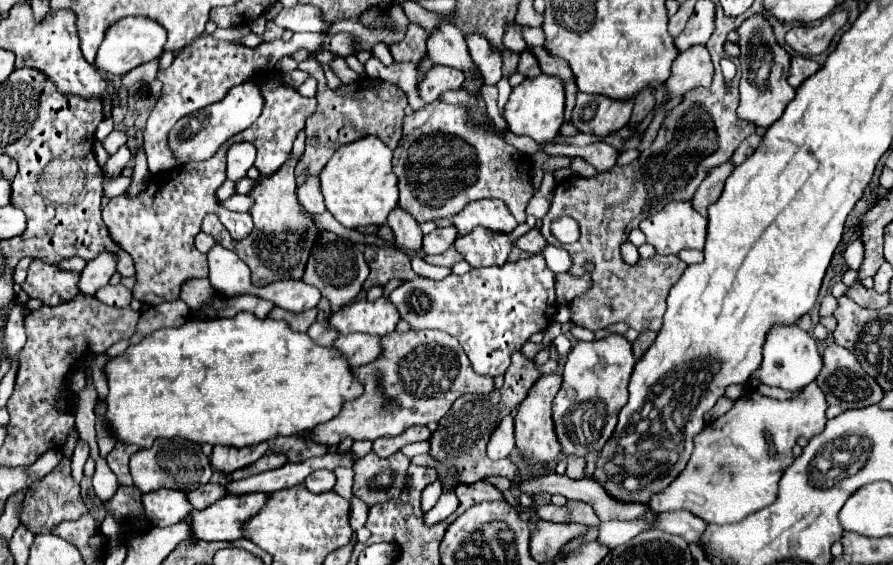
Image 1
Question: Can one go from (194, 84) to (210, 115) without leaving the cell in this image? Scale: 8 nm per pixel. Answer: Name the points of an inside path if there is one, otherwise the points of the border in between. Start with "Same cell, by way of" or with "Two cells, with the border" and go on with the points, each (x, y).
Two cells, with the border (173, 155), (166, 137), (169, 130), (183, 116), (205, 108), (205, 106), (210, 106), (215, 102), (220, 102), (233, 86), (250, 81)

